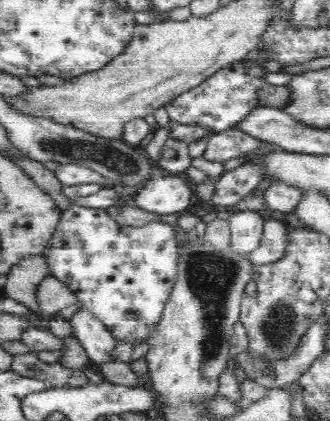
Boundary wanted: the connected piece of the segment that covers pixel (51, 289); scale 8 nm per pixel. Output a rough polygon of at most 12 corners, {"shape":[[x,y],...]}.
{"shape":[[50,275],[36,290],[45,318],[76,303],[67,285]]}

